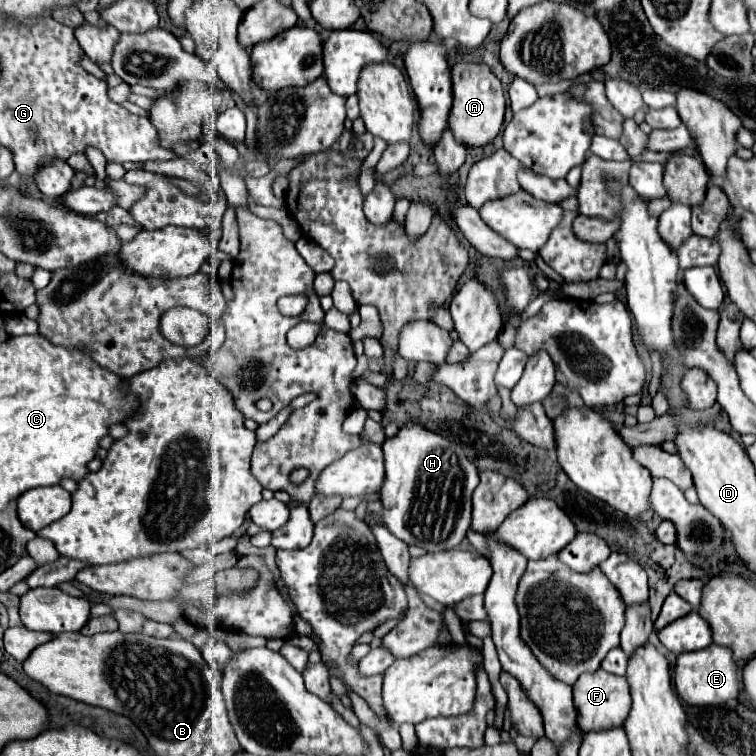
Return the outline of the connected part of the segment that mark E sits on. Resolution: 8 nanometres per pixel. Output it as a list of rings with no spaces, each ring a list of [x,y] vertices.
[[[709,645],[701,651],[681,653],[675,665],[675,691],[689,705],[721,705],[739,695],[737,665],[731,657],[731,649],[721,645]]]

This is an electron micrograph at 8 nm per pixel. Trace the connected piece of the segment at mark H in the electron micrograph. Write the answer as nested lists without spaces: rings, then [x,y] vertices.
[[[407,423],[393,439],[385,439],[383,455],[385,481],[379,489],[379,499],[383,503],[381,517],[385,527],[407,545],[417,545],[425,551],[459,547],[471,523],[471,495],[479,485],[479,471],[463,449],[417,423]]]

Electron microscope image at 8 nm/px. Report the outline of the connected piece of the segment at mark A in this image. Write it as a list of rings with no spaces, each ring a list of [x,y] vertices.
[[[455,63],[453,77],[453,107],[449,113],[449,125],[455,129],[455,139],[467,147],[483,147],[495,139],[503,125],[505,93],[501,81],[485,63]]]

